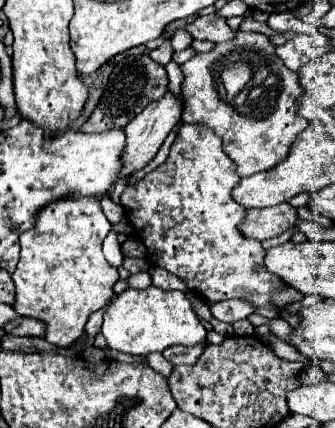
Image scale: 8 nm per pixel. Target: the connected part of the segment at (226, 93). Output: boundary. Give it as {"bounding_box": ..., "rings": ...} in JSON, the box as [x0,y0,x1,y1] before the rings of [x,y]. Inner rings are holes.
{"bounding_box":[181,31,307,177],"rings":[[[239,31],[233,41],[217,43],[209,53],[197,53],[181,69],[185,75],[181,85],[185,97],[183,123],[211,127],[223,141],[225,153],[237,163],[239,177],[281,163],[295,137],[307,127],[307,121],[297,115],[297,97],[301,95],[297,73],[289,71],[275,55],[267,35]]]}

